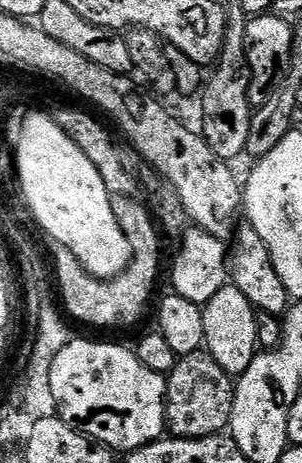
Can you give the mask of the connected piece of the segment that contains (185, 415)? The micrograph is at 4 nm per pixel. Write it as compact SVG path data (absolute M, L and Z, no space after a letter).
M205 354L182 356L163 384L163 424L168 435L198 440L226 431L231 407L231 380Z

